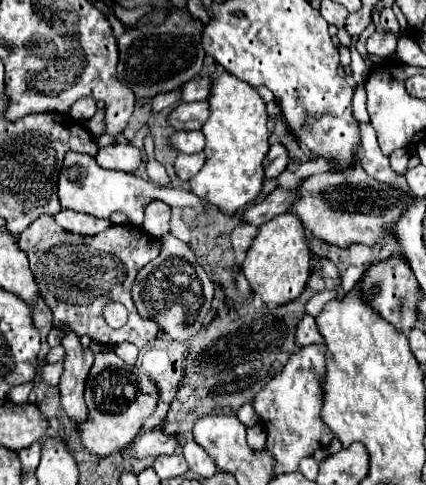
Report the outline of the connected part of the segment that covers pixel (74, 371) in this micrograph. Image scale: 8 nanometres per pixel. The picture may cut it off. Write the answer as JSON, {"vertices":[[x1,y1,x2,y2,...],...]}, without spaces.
{"vertices":[[54,325,58,331,62,331,62,347,66,351,64,355,64,373,60,377,60,403,66,411,66,415,80,423,86,419,86,403,84,403,84,383,88,377,88,371,94,363,95,355,90,348,80,345,80,339,68,325]]}

